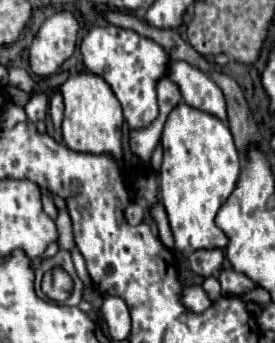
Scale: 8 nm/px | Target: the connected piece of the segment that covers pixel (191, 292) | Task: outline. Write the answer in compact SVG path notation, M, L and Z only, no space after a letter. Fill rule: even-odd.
M200 285L184 287L182 295L180 295L180 301L184 303L184 307L188 307L188 311L196 311L196 313L206 311L212 303Z

